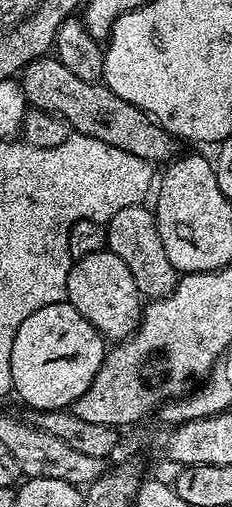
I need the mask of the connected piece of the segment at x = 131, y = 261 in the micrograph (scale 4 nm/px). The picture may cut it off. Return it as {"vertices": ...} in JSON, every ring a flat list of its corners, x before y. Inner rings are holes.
{"vertices":[[146,204,124,207,117,211,105,223,107,227,107,249,129,267,133,275,133,283,137,283,137,291,144,298,167,297,174,289,180,273,169,263,169,255,165,255,165,246,161,244,161,231,157,231,157,219,154,212]]}

